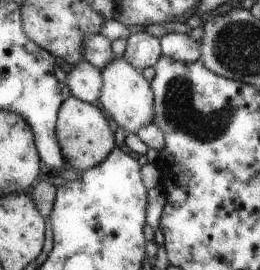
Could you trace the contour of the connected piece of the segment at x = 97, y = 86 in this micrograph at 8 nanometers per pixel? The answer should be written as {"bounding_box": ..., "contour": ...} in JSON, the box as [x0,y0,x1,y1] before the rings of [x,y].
{"bounding_box":[66,61,102,104],"contour":[[[88,61],[80,62],[66,76],[66,84],[75,96],[84,102],[94,104],[98,102],[100,90],[102,90],[102,76],[100,69],[92,66]]]}

